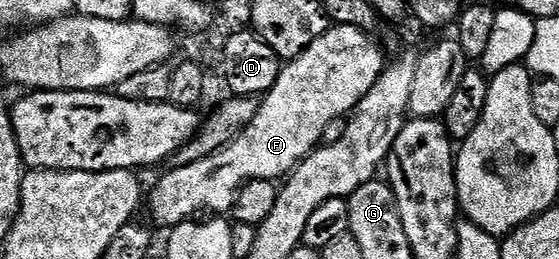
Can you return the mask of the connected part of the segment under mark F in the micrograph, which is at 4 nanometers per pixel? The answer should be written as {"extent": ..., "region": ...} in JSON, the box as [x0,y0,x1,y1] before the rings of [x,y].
{"extent":[146,25,386,228],"region":[[[333,25],[329,30],[327,30],[327,32],[325,32],[325,34],[318,36],[318,40],[314,40],[314,44],[310,44],[310,48],[303,50],[297,58],[291,59],[291,61],[281,69],[278,80],[274,84],[274,88],[270,88],[267,94],[263,95],[260,107],[258,108],[258,116],[254,116],[254,120],[250,120],[250,124],[247,128],[243,130],[243,132],[241,132],[230,145],[224,146],[218,152],[214,152],[214,156],[206,156],[206,160],[198,160],[194,164],[186,164],[177,170],[169,169],[167,171],[168,174],[161,176],[160,183],[158,183],[152,190],[152,199],[150,199],[149,202],[147,199],[146,202],[146,206],[149,206],[149,208],[152,209],[153,220],[151,219],[151,221],[155,223],[157,227],[160,225],[166,226],[166,228],[173,228],[180,223],[195,219],[197,215],[199,215],[196,214],[199,210],[213,210],[211,213],[216,216],[227,215],[232,209],[232,205],[238,196],[238,192],[250,180],[280,180],[291,174],[292,171],[296,169],[296,165],[298,165],[306,155],[312,153],[317,146],[321,145],[324,133],[326,132],[326,124],[330,124],[330,120],[334,120],[335,118],[344,118],[351,114],[352,109],[362,100],[362,96],[366,96],[366,92],[370,92],[370,88],[374,88],[378,76],[385,68],[386,59],[384,59],[385,51],[382,49],[382,46],[382,51],[380,51],[379,44],[376,43],[372,37],[373,35],[369,33],[369,31],[360,30],[357,26],[338,25]]]}

